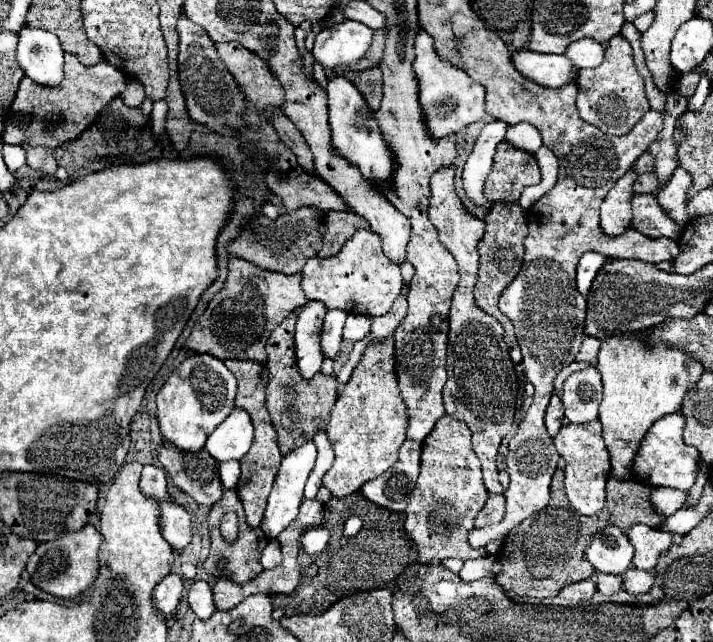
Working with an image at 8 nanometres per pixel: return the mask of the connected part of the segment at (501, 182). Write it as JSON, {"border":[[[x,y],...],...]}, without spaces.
{"border":[[[501,142],[495,150],[493,170],[485,184],[485,196],[493,202],[517,202],[525,186],[541,180],[533,154]]]}

